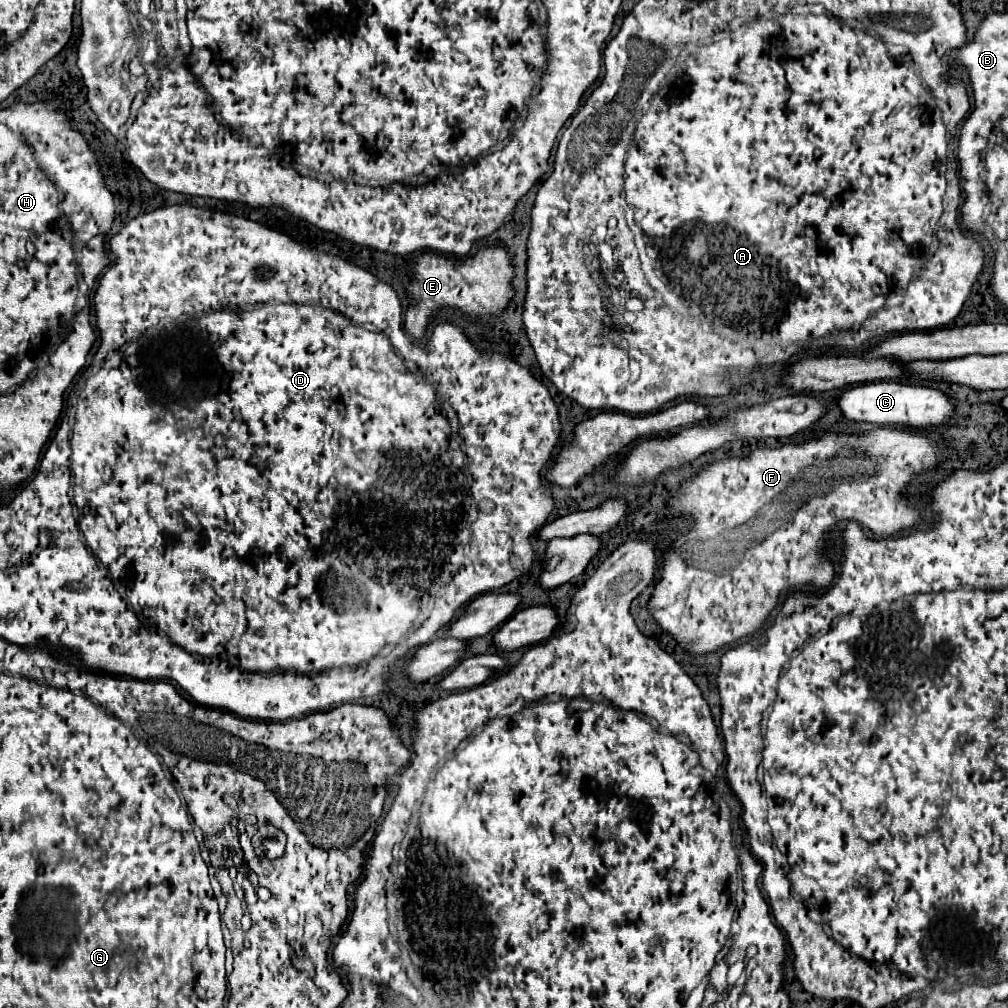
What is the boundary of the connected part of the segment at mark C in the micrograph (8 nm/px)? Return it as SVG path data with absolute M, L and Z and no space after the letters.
M873 381L845 389L839 395L837 405L847 419L869 421L877 425L905 423L915 427L927 427L927 425L941 425L953 417L953 403L945 393L941 393L939 389L903 383L903 381Z

